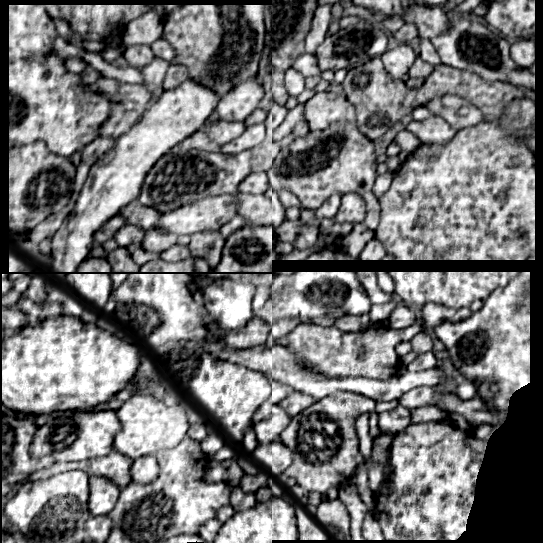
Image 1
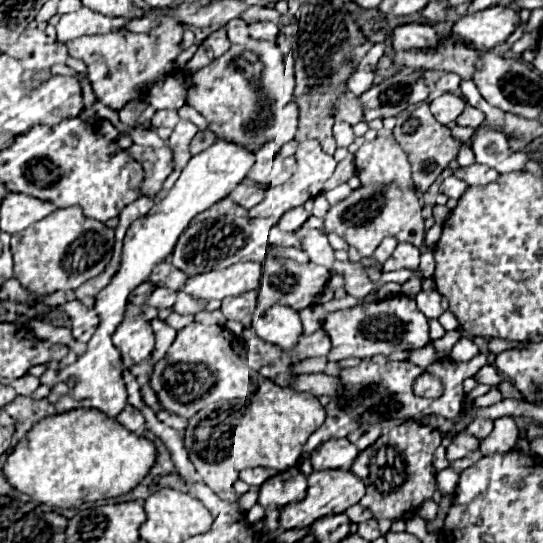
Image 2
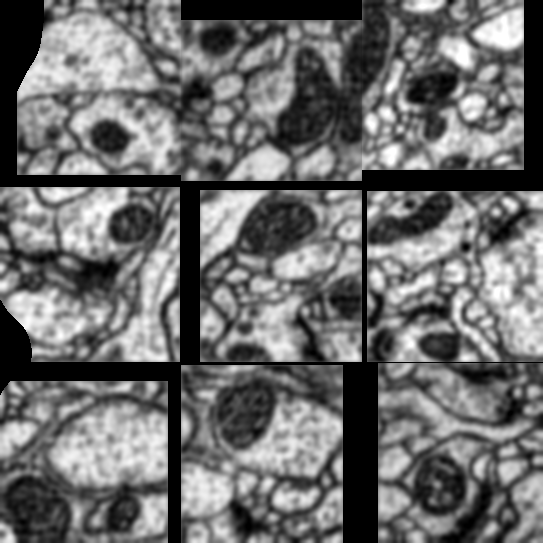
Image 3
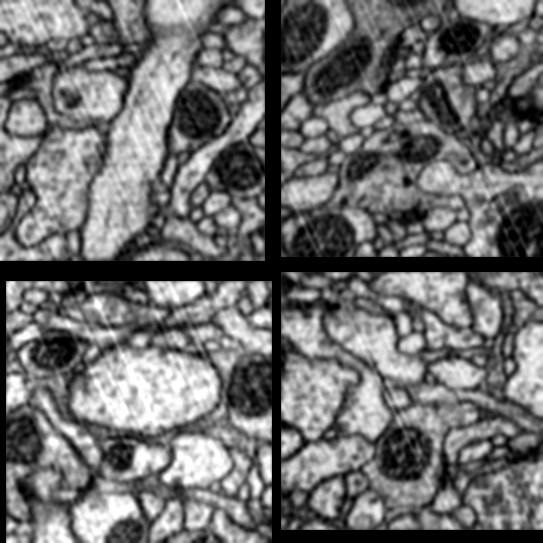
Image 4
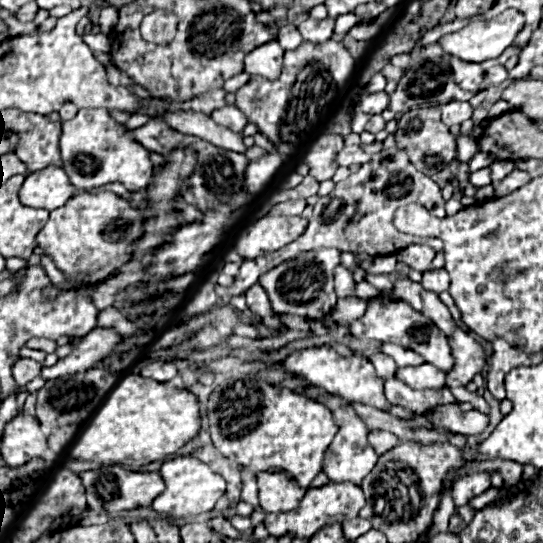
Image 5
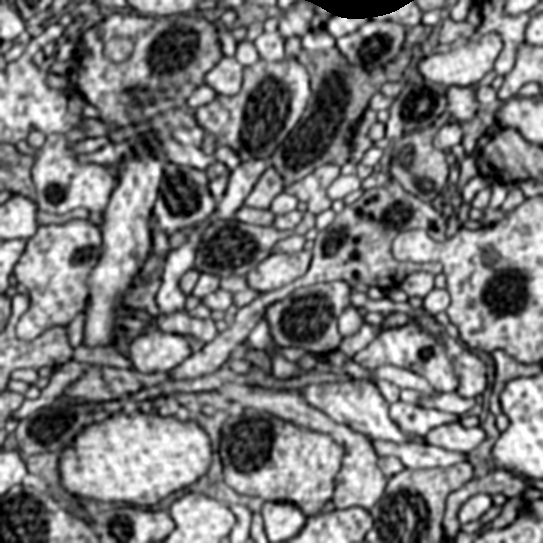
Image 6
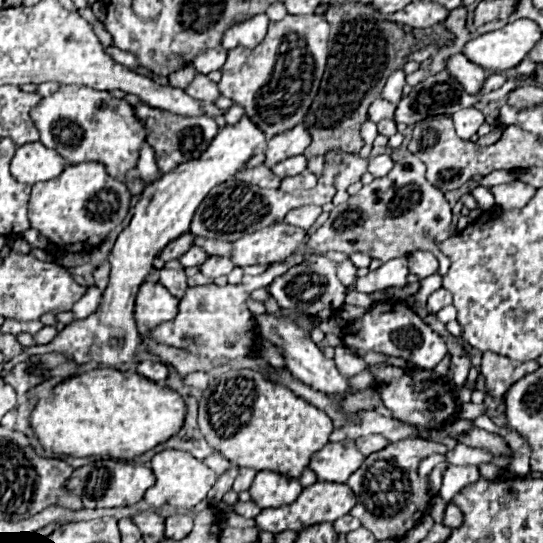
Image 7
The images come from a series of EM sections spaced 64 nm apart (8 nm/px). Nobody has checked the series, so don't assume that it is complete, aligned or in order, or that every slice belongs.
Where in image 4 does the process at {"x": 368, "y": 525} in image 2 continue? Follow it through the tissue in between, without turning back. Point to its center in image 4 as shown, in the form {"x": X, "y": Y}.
{"x": 368, "y": 512}

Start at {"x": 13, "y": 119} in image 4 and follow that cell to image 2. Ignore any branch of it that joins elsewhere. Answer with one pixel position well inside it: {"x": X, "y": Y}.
{"x": 18, "y": 211}

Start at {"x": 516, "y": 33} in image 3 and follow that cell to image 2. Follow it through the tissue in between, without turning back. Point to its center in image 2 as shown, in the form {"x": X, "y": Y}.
{"x": 487, "y": 29}

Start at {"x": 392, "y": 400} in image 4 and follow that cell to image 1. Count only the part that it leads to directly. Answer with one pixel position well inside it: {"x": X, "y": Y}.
{"x": 293, "y": 405}

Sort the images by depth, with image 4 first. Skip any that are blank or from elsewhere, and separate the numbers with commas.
4, 6, 5, 7, 3, 1, 2

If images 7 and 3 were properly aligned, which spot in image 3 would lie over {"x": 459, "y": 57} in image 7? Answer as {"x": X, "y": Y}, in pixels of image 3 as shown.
{"x": 460, "y": 43}

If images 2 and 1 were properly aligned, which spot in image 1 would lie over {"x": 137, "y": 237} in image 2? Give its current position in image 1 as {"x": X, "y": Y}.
{"x": 103, "y": 172}

